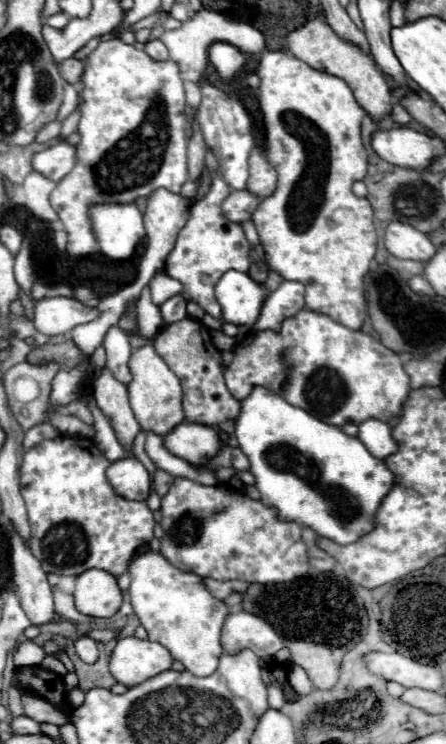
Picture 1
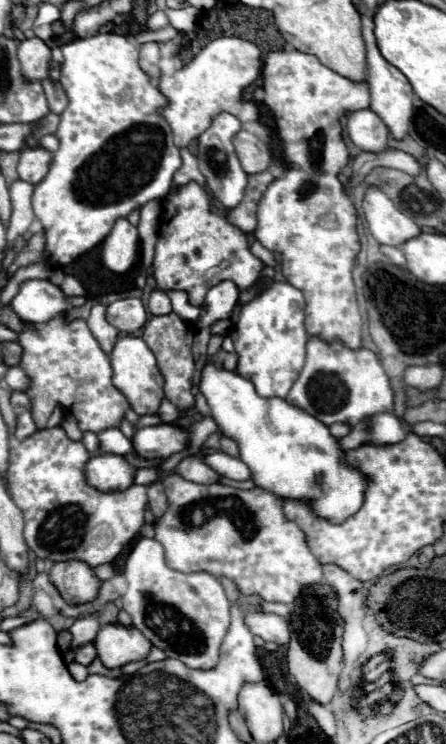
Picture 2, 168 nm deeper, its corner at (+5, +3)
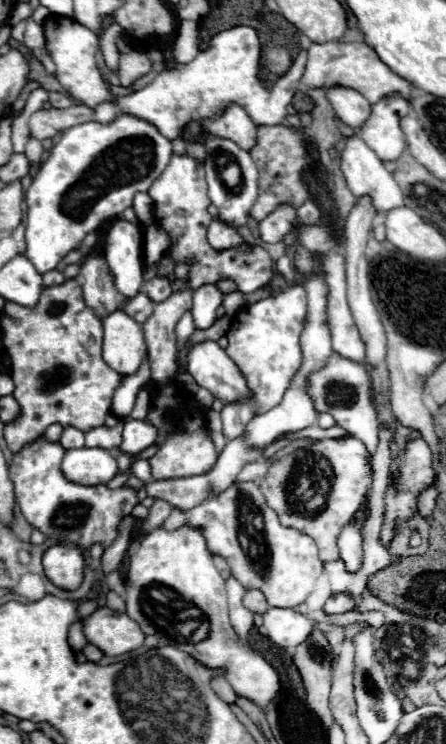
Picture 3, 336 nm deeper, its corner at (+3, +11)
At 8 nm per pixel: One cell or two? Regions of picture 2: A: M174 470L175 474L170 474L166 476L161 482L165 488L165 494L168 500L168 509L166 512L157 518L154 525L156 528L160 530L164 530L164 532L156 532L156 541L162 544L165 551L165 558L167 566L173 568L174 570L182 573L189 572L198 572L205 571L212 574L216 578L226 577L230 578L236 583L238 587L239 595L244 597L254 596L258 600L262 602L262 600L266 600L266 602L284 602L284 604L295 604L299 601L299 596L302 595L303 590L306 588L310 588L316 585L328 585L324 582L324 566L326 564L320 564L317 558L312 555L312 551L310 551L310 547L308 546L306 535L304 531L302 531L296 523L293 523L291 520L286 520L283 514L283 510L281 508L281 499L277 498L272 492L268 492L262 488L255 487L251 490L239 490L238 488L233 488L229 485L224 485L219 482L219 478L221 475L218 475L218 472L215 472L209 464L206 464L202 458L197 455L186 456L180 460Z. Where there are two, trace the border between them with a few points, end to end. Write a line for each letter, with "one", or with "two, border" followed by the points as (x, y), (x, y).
A: two, border (175, 474), (197, 483), (218, 481)

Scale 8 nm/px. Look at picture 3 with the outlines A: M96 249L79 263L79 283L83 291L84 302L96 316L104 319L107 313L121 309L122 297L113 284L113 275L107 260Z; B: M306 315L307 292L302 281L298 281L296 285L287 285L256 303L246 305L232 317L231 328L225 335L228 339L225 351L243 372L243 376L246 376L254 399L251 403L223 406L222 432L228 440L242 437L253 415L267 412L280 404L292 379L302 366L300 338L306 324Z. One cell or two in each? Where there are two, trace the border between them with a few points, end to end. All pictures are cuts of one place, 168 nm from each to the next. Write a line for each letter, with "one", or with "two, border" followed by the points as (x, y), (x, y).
A: one
B: one

